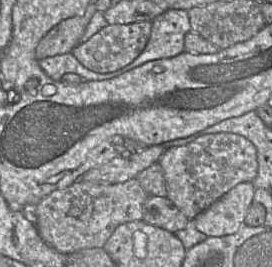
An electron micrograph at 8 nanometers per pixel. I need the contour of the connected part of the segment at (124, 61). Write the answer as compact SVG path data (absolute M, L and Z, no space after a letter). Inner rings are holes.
M151 21L108 24L88 40L80 42L71 53L83 66L96 73L117 71L131 64L142 53L149 41L151 29Z

